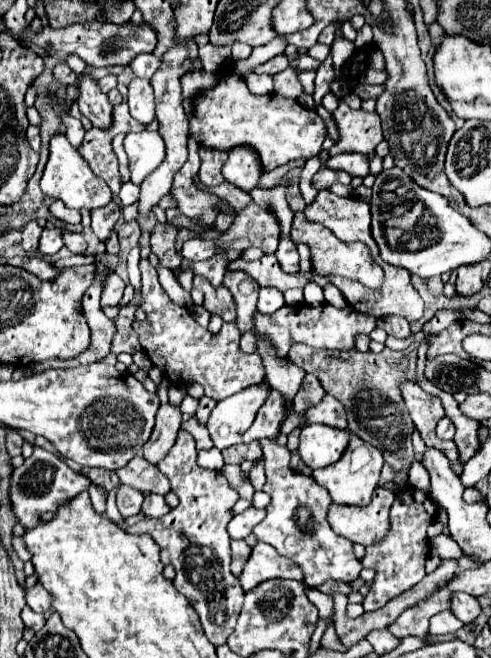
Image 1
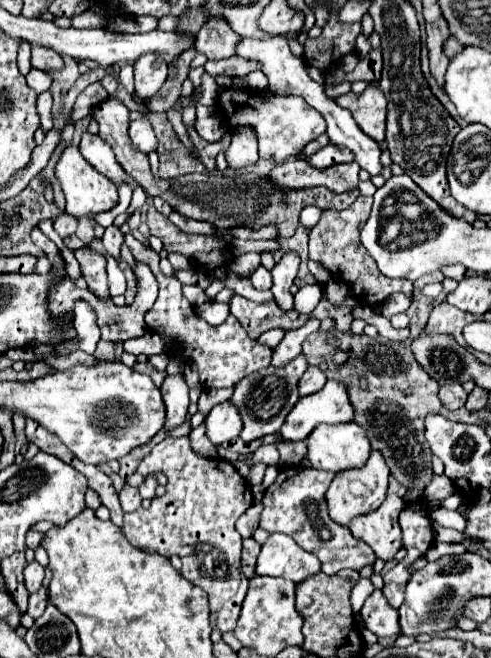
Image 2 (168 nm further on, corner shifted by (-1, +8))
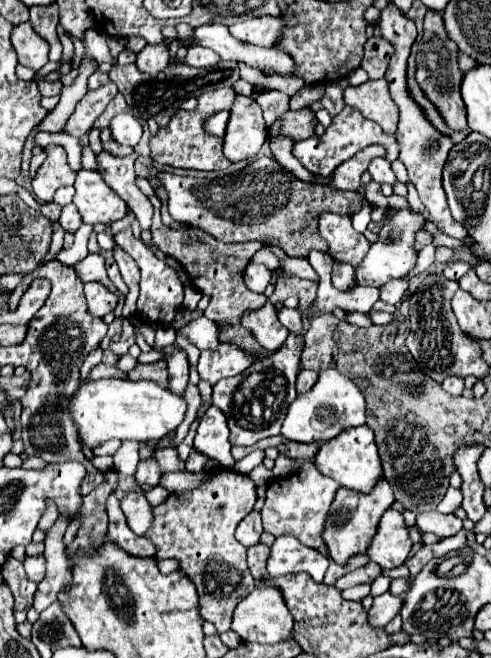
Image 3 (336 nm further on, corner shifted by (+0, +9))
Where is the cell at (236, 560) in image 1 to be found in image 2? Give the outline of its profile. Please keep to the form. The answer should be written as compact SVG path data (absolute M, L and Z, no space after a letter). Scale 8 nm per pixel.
M253 537L243 539L243 559L241 559L241 567L243 567L243 573L249 579L255 577L255 561L257 561L259 551L261 551L261 545Z

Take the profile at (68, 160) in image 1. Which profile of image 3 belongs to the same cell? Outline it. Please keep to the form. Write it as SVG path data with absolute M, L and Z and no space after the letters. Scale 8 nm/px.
M78 170L74 188L74 206L86 224L116 222L128 212L126 202L104 184L96 170Z

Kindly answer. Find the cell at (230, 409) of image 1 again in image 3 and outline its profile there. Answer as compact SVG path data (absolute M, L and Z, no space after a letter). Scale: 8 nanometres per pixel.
M210 406L198 426L196 438L194 438L194 448L200 450L202 454L210 456L212 460L220 462L226 468L234 466L234 458L230 454L230 430L228 422L218 406Z

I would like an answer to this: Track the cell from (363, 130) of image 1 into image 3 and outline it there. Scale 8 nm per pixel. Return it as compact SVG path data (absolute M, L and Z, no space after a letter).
M368 80L362 86L348 86L344 90L344 102L362 112L364 118L380 124L386 134L396 132L398 106L392 102L386 80Z

